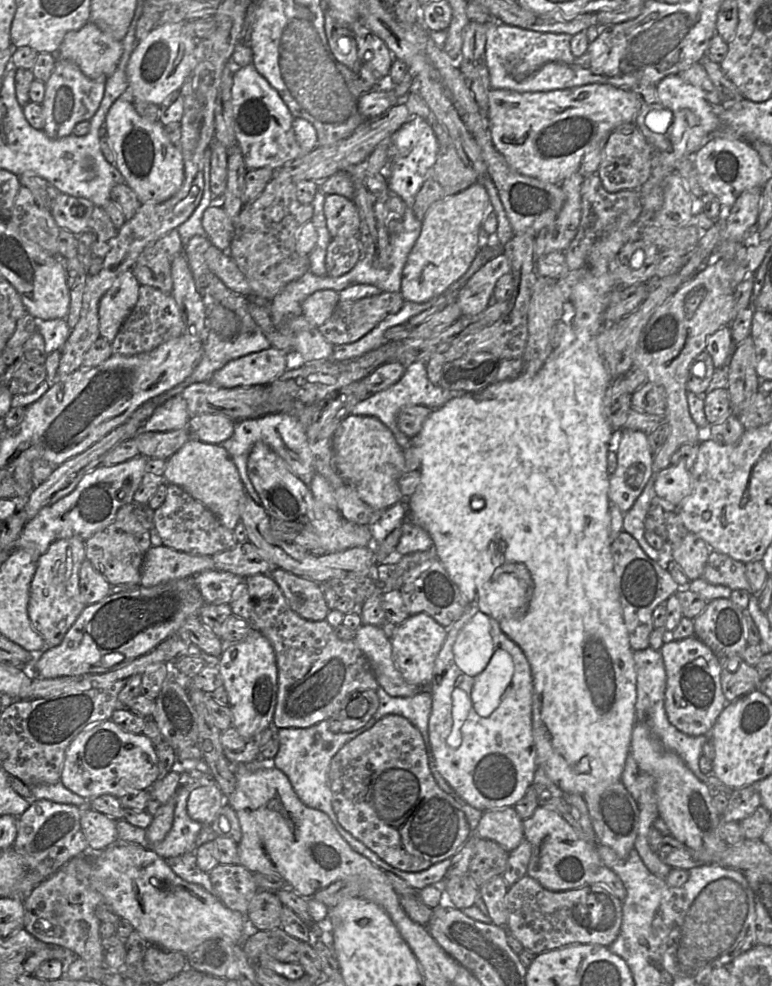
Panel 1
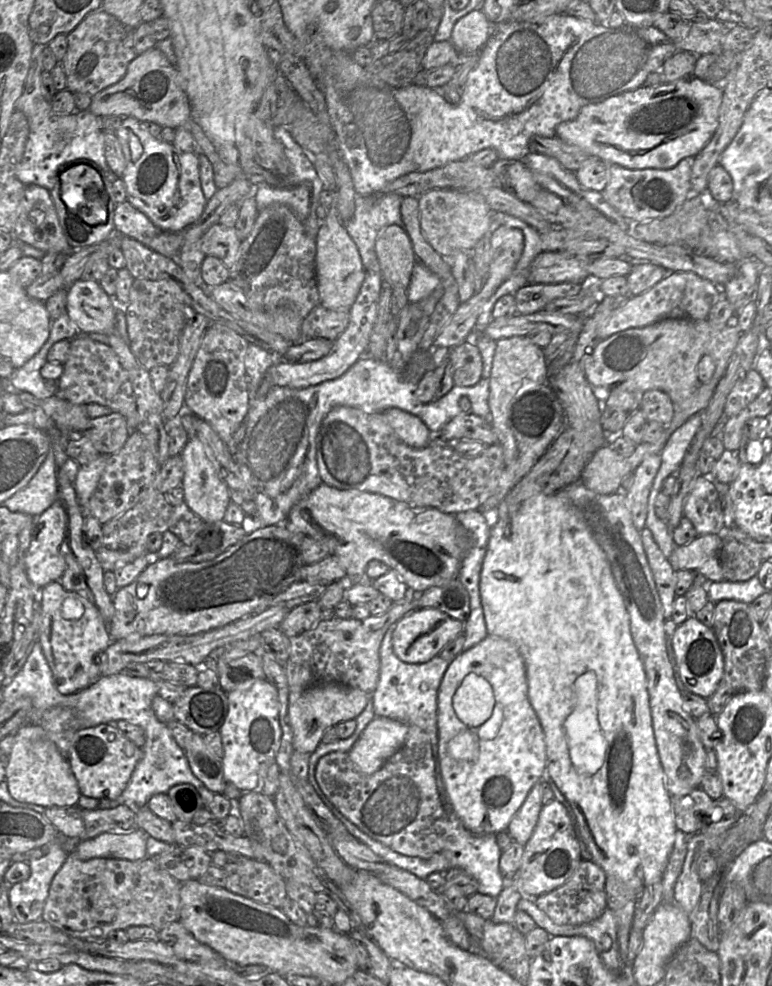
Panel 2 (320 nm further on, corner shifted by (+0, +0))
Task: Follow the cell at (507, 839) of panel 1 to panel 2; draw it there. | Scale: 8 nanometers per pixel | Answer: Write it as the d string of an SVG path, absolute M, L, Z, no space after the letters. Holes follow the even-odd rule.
M538 781L530 790L522 805L513 815L506 832L512 840L525 845L537 824L543 803L541 799L541 782Z

